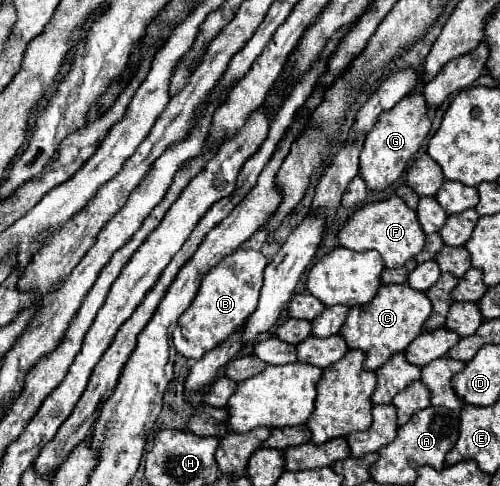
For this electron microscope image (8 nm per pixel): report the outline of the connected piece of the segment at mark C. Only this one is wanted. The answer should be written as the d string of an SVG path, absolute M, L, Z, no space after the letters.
M383 284L377 290L377 296L365 306L351 306L339 336L345 340L347 348L359 348L365 352L365 370L375 370L389 360L395 352L403 352L415 336L421 334L421 328L431 314L431 302L419 290L407 288L405 284Z

